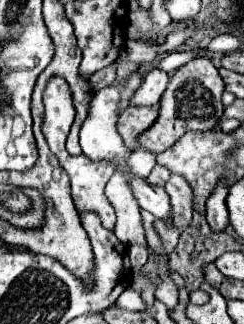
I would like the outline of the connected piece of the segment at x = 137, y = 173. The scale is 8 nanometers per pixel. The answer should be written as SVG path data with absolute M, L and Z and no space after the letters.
M137 149L129 155L129 161L127 165L129 171L131 171L131 177L139 177L139 179L147 179L151 169L155 167L155 155L151 151L145 151L145 149Z

